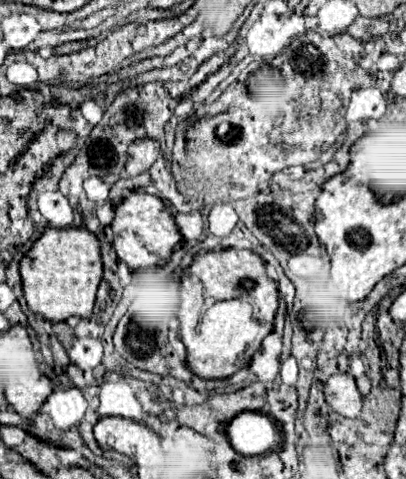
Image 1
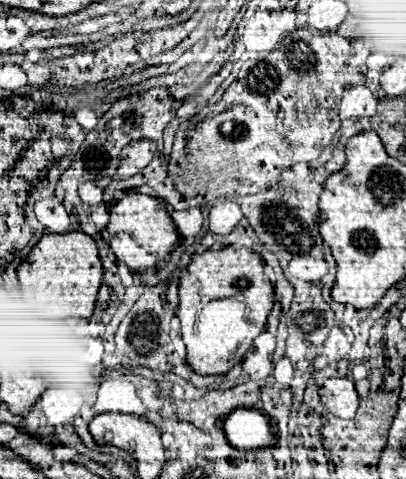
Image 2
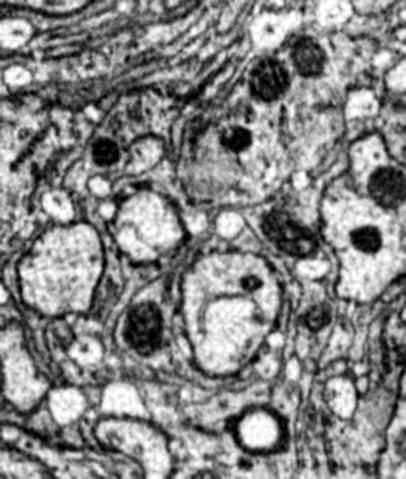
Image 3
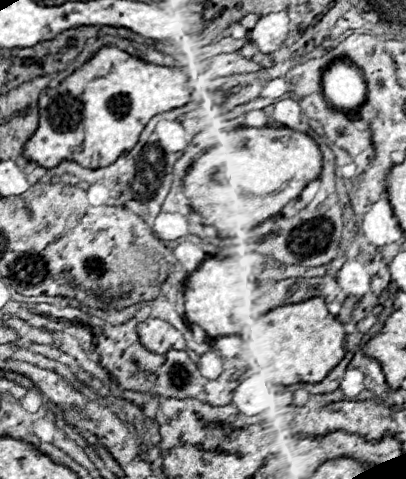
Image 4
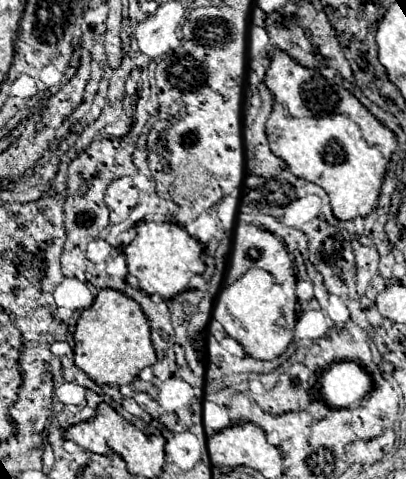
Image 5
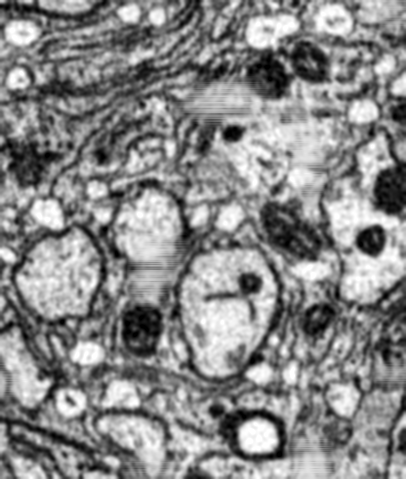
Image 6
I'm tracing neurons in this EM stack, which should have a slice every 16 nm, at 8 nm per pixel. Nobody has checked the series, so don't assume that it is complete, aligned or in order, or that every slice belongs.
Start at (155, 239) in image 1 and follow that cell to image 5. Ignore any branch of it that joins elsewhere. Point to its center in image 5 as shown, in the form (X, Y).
(163, 256)

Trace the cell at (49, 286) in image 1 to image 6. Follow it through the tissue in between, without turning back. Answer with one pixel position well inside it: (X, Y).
(61, 275)

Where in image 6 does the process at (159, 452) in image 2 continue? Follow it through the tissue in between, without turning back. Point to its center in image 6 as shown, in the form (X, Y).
(145, 438)

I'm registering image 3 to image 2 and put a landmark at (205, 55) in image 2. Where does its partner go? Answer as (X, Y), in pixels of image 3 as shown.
(206, 50)

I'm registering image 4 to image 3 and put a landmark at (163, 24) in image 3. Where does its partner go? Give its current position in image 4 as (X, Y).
(42, 389)

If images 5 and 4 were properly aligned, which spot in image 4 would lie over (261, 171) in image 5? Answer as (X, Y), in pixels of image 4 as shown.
(129, 173)

